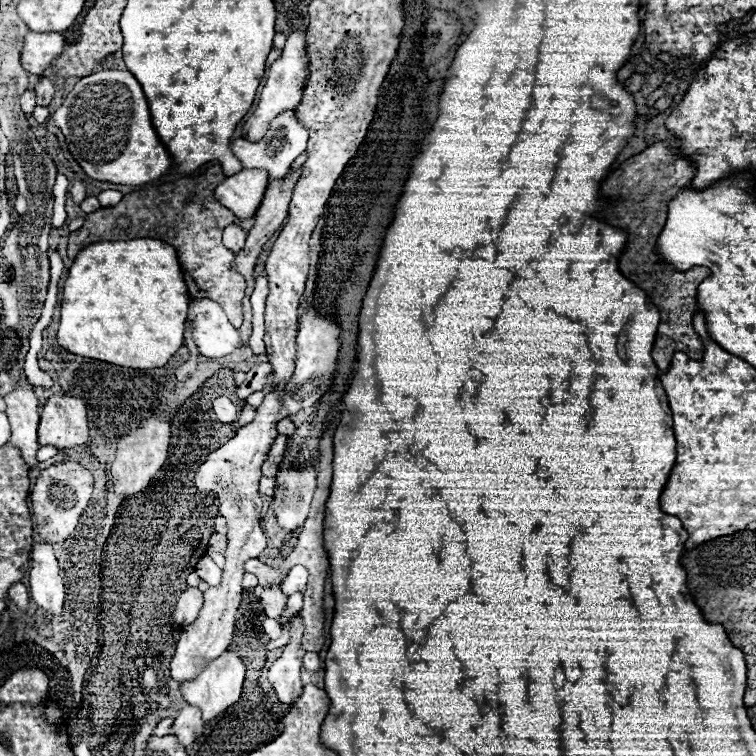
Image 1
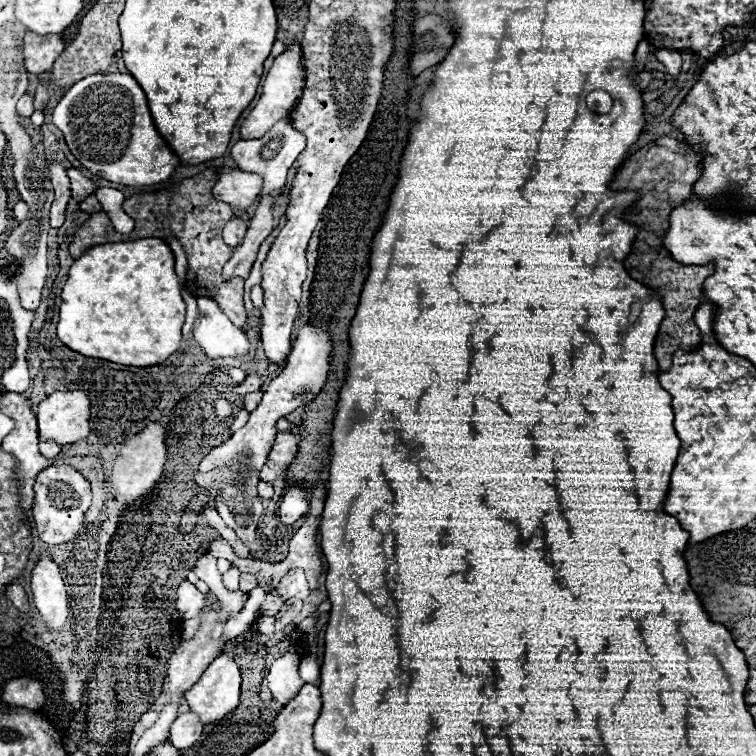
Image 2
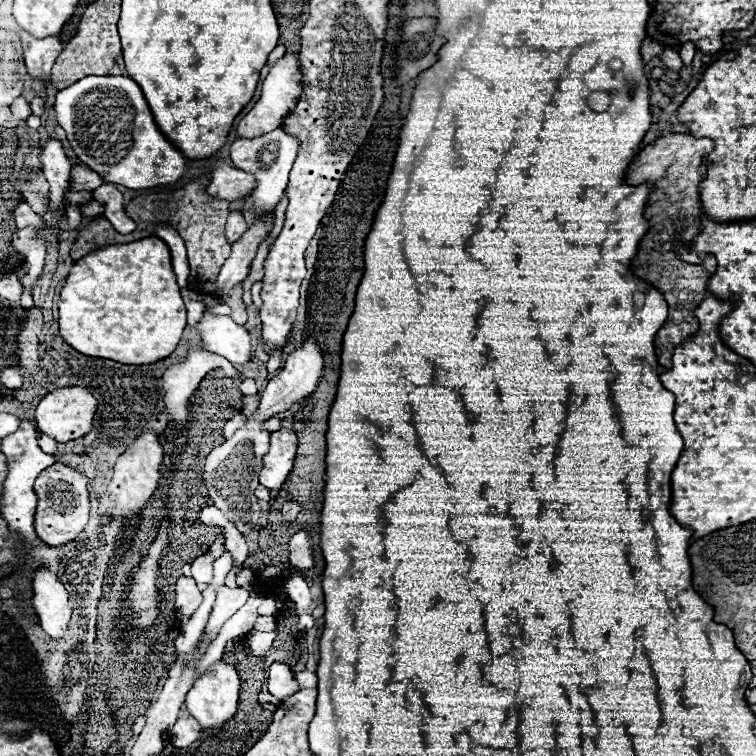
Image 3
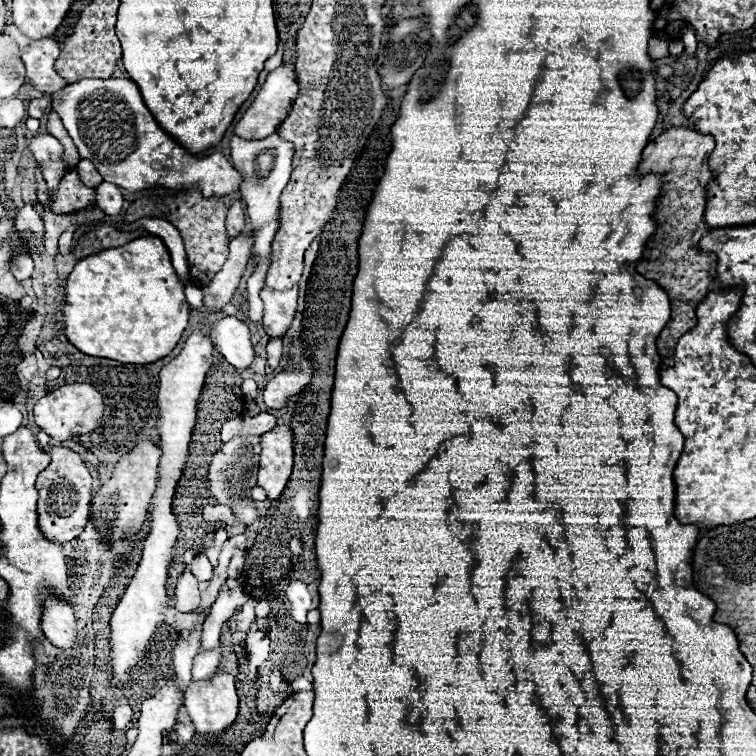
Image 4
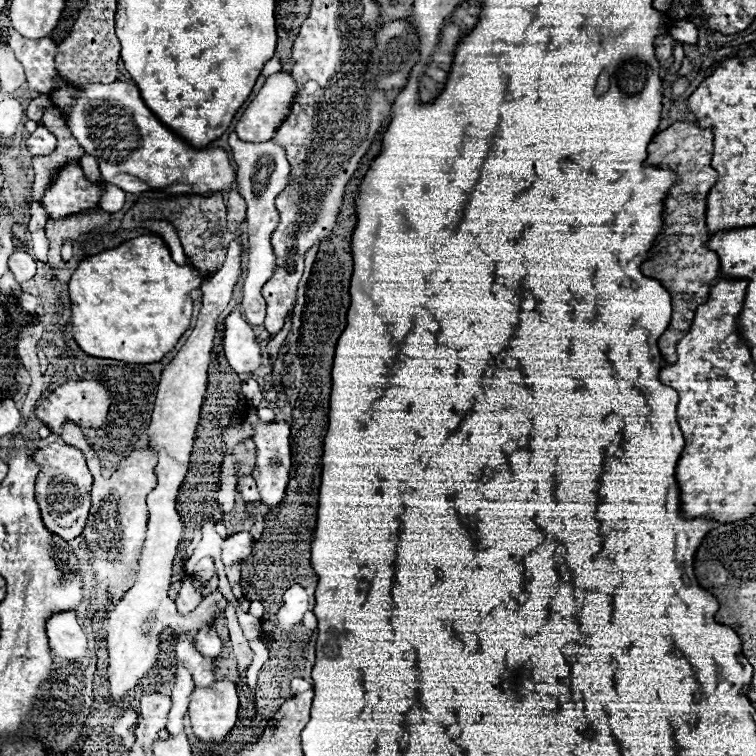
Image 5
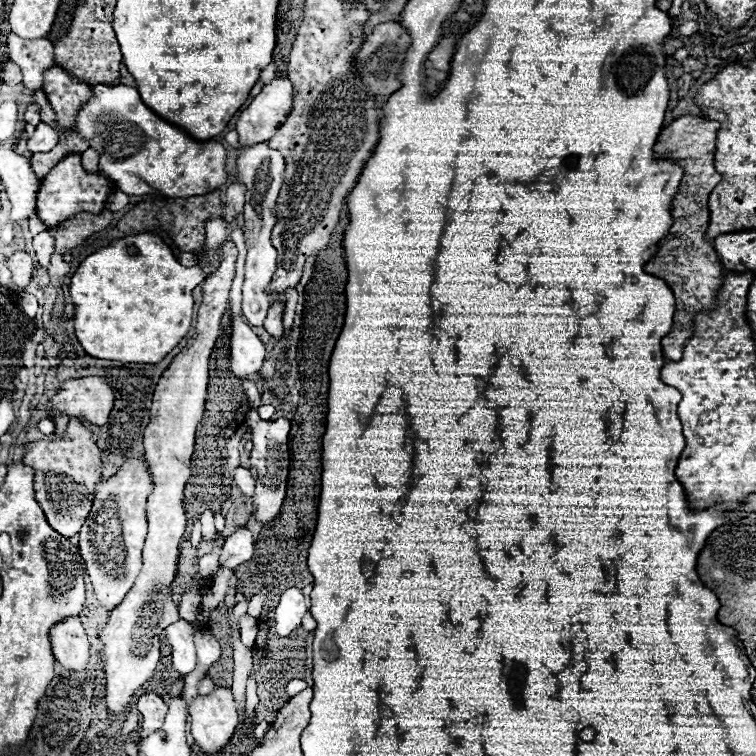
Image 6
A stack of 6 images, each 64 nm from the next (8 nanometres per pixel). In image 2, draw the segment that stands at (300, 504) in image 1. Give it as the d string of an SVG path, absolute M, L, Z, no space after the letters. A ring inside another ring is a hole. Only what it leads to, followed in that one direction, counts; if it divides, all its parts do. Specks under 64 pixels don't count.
M288 488L282 502L280 502L280 508L278 508L278 514L282 518L284 524L294 524L300 516L304 516L308 512L308 500L304 496L304 490L300 488Z

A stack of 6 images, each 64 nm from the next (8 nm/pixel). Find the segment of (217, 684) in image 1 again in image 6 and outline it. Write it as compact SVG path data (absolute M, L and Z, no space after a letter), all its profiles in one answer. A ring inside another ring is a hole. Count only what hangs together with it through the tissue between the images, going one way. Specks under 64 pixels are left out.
M216 688L208 696L198 696L190 704L190 724L194 744L204 754L218 754L238 724L230 688Z

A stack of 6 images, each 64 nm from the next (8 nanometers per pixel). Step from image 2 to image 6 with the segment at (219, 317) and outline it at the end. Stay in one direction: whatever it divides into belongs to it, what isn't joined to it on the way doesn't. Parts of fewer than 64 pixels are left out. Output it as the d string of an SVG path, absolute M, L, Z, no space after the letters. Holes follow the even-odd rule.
M240 308L232 310L232 336L230 336L230 368L238 378L246 378L262 368L264 344L252 328L240 318Z

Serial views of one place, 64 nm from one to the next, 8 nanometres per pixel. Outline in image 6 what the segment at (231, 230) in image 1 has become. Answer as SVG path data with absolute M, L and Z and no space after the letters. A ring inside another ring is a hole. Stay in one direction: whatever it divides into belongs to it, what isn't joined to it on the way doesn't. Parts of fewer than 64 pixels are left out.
M232 182L224 190L224 220L232 222L244 208L244 184L242 182Z

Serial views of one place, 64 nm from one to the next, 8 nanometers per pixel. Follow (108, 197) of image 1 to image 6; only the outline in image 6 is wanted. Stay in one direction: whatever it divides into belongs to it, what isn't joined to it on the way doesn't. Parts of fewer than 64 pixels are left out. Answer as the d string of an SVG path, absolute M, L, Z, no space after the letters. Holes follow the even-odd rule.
M116 190L116 194L112 194L110 200L108 200L108 210L110 210L110 212L118 212L118 210L122 210L126 204L128 204L128 196L126 196L124 192Z

